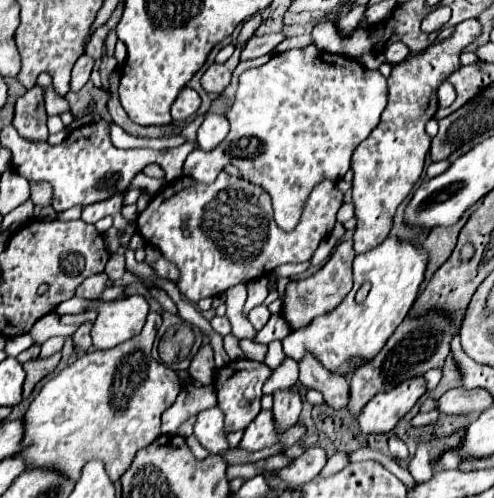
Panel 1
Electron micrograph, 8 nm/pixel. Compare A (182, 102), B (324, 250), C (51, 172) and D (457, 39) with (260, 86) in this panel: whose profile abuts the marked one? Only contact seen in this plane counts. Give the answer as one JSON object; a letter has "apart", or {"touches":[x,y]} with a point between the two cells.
{"A":"apart","B":"apart","C":{"touches":[185,159]},"D":{"touches":[375,127]}}

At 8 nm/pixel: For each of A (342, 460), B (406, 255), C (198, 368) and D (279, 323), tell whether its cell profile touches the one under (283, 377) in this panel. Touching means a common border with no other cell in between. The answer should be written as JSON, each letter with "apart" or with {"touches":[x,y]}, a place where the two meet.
{"A":"apart","B":{"touches":[292,357]},"C":"apart","D":"apart"}

